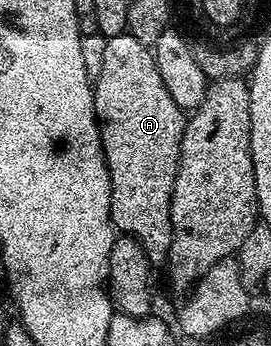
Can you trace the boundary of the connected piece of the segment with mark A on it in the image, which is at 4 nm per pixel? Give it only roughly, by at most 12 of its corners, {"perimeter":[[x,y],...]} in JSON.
{"perimeter":[[108,38],[94,79],[112,224],[172,245],[185,110],[153,50]]}

